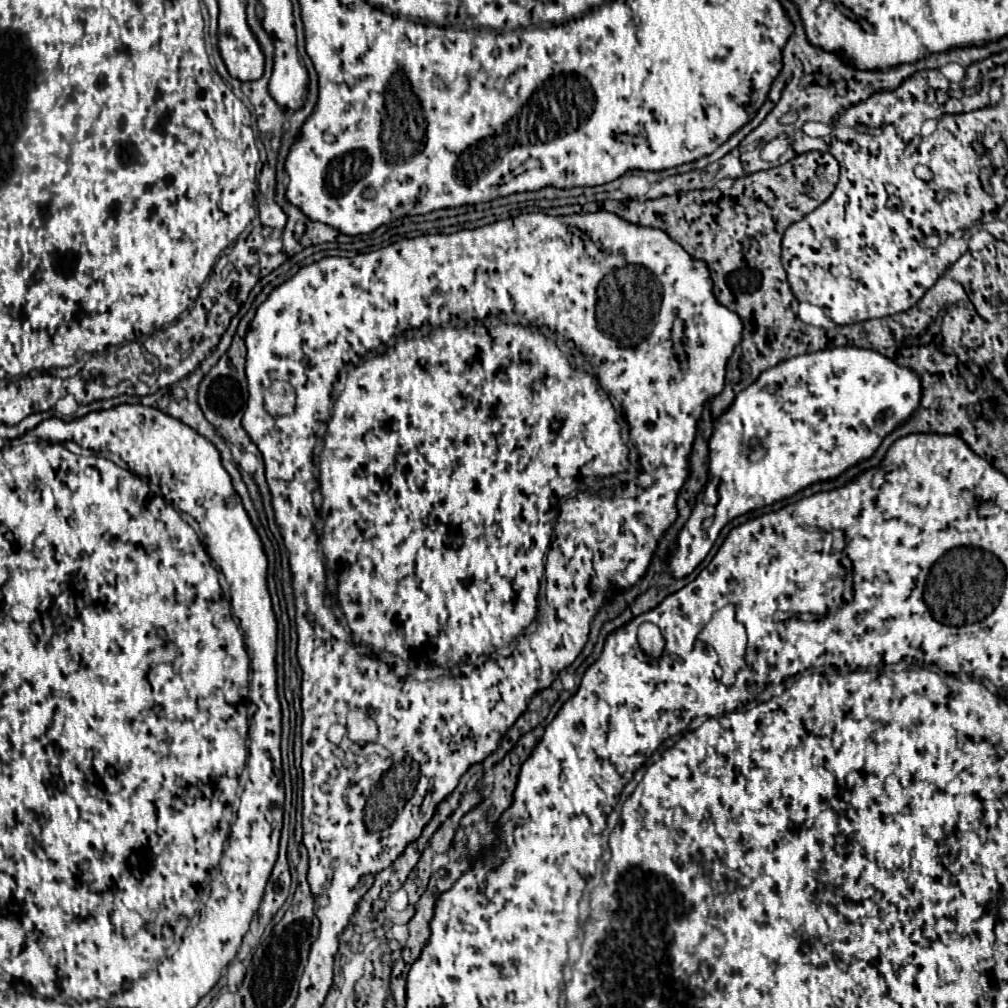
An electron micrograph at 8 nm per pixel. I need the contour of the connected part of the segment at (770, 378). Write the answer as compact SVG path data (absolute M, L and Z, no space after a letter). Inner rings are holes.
M827 348L813 354L801 354L761 372L759 380L739 392L731 408L715 420L713 434L709 438L709 474L719 478L719 502L715 506L693 508L677 536L677 546L667 556L669 572L675 578L691 574L709 554L721 528L731 518L789 498L813 482L837 478L847 468L867 460L879 448L881 440L915 412L919 400L921 382L915 372L895 364L875 350L865 348ZM705 518L713 518L709 528L703 528Z

